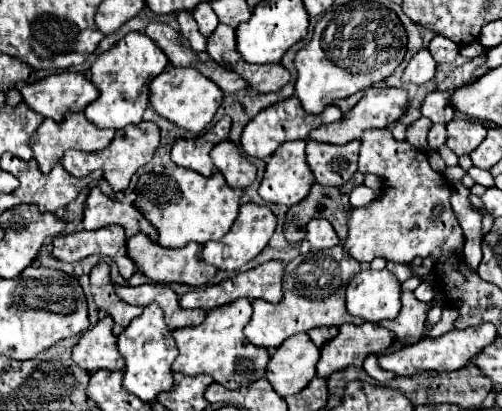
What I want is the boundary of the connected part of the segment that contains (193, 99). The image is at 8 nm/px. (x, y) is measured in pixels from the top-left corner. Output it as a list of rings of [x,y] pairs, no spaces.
[[[167,67],[163,73],[159,73],[159,77],[149,83],[149,109],[195,135],[199,135],[211,123],[215,111],[221,105],[221,99],[223,91],[195,69]]]

